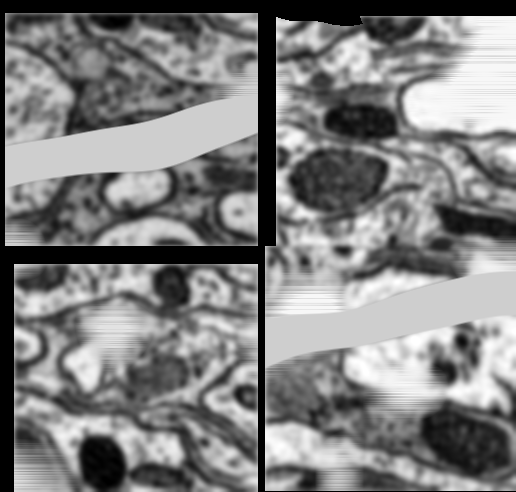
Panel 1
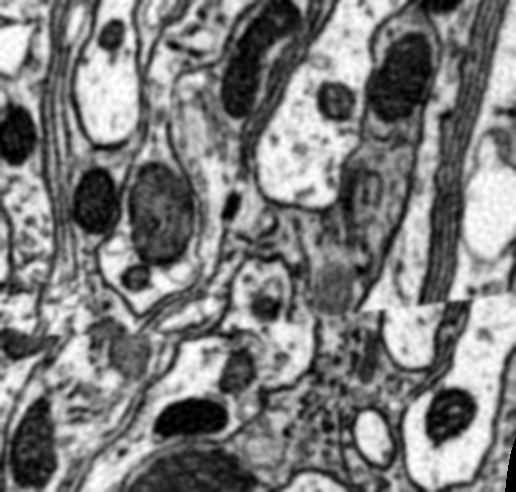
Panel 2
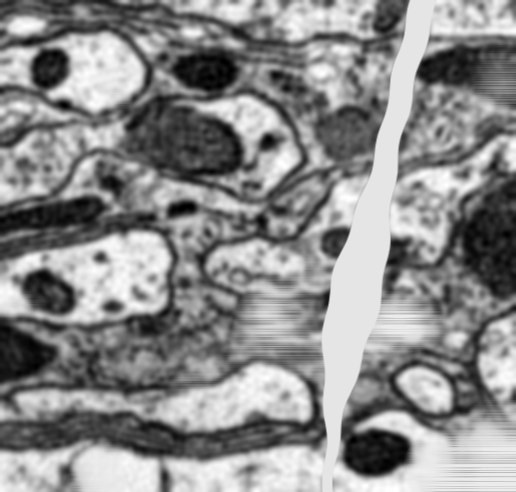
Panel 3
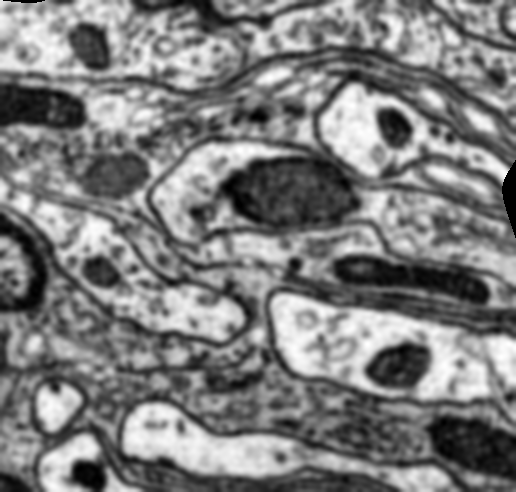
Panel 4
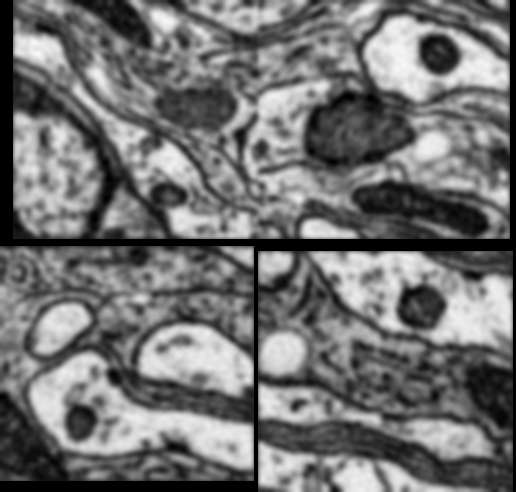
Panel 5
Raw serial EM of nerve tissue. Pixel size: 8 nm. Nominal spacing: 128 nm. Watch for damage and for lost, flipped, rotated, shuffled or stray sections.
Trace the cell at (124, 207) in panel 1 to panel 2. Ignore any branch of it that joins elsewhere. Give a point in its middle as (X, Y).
(371, 432)

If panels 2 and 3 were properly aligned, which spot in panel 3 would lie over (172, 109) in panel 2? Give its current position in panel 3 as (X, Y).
(102, 149)

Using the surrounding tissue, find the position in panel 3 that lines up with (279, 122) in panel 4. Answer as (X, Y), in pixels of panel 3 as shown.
(191, 77)

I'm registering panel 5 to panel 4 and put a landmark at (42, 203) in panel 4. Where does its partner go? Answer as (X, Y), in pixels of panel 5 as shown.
(100, 104)

